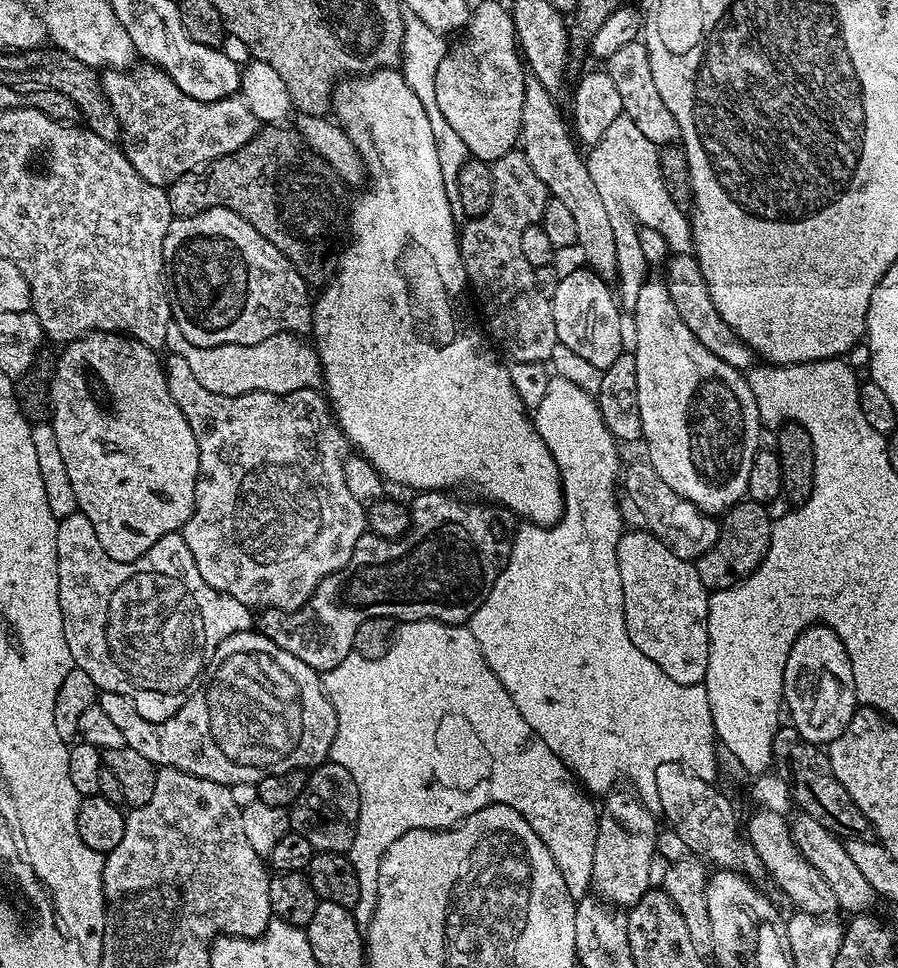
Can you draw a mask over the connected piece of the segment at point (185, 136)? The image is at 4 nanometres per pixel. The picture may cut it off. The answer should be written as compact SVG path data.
M140 62L127 70L108 70L102 79L110 106L118 114L124 157L151 184L167 186L182 174L246 146L258 127L243 96L214 102L190 98L155 64Z

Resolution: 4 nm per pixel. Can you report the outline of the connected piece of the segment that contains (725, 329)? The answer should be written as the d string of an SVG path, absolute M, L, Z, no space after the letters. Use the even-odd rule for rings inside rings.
M673 255L667 261L662 276L668 286L670 302L674 302L674 310L678 310L678 318L682 318L682 322L686 322L686 327L690 329L690 334L694 334L694 338L698 338L698 342L702 342L702 346L706 346L706 350L710 350L710 354L722 358L722 362L726 362L726 366L734 366L741 370L753 367L752 348L746 346L746 342L742 342L734 334L734 330L730 330L730 326L726 326L726 322L722 322L722 318L718 314L718 306L714 306L714 298L710 298L706 278L702 278L700 263L696 261L695 255L675 256Z

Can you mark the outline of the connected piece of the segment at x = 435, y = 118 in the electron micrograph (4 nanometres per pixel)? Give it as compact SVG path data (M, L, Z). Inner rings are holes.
M409 15L404 21L404 37L402 38L402 71L410 90L418 94L418 102L422 102L422 110L426 110L426 118L430 120L430 130L434 132L434 142L438 150L438 166L442 168L442 178L448 203L458 205L458 170L462 170L464 163L469 160L468 147L462 138L450 127L450 122L446 122L442 110L438 107L438 97L434 91L434 78L438 74L438 62L448 52L450 47L449 41L441 33L430 30L426 22L422 22L417 16Z

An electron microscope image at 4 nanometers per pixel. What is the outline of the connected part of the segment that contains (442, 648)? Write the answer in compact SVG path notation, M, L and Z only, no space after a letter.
M410 620L401 623L394 646L390 646L390 650L386 654L373 660L355 654L347 656L338 666L323 673L322 681L324 692L337 712L337 733L334 734L330 760L331 763L350 770L350 778L357 794L360 795L360 816L356 820L354 842L348 847L346 855L348 861L354 866L354 874L358 874L358 902L354 909L354 915L361 926L367 926L374 918L374 910L378 902L378 874L382 866L382 858L386 854L386 850L390 850L390 846L394 842L398 842L398 838L402 838L402 834L406 834L410 830L457 827L463 824L466 818L470 818L470 814L491 804L505 804L518 810L518 814L522 814L522 818L526 818L526 822L530 822L534 834L538 834L538 838L542 838L542 842L550 850L558 870L562 870L562 878L566 882L570 894L574 898L585 895L591 882L591 862L594 858L595 836L598 834L599 828L597 805L592 805L593 797L581 787L570 769L560 761L558 754L554 754L554 750L550 750L550 746L546 746L546 742L542 742L542 738L538 738L538 734L534 734L534 730L530 730L526 718L522 718L522 714L518 714L518 706L514 706L514 698L510 698L510 694L506 694L506 690L502 686L502 682L498 682L494 670L490 670L471 627L462 624L443 624L437 620Z

